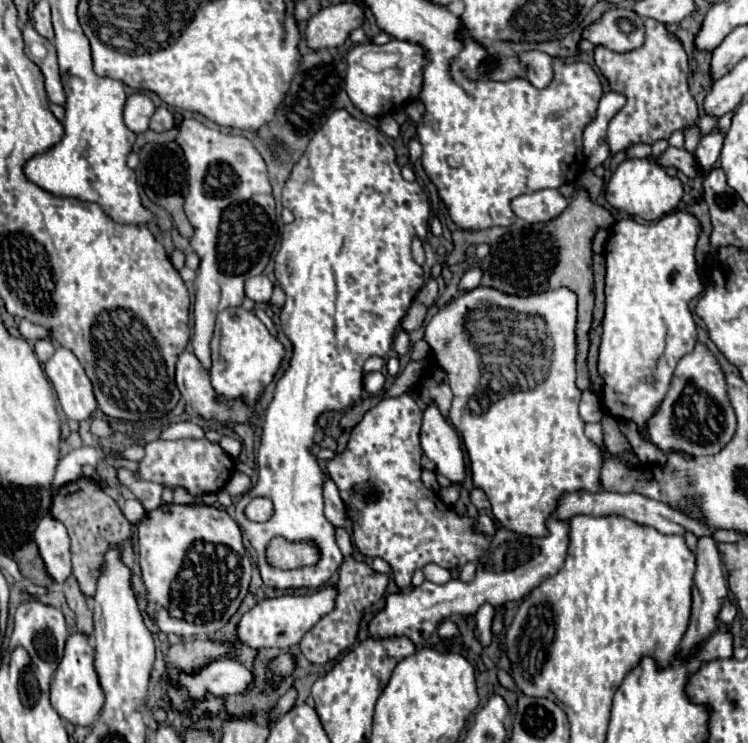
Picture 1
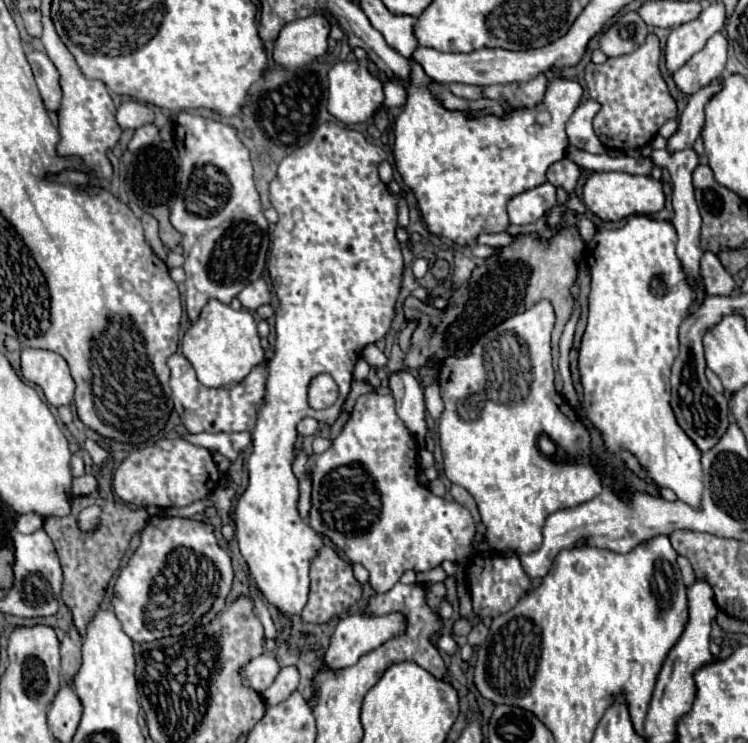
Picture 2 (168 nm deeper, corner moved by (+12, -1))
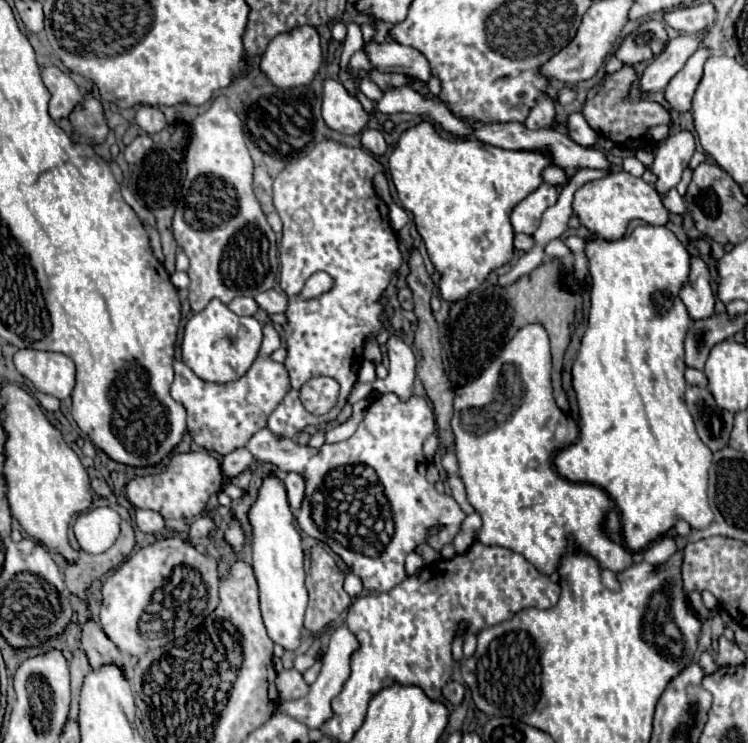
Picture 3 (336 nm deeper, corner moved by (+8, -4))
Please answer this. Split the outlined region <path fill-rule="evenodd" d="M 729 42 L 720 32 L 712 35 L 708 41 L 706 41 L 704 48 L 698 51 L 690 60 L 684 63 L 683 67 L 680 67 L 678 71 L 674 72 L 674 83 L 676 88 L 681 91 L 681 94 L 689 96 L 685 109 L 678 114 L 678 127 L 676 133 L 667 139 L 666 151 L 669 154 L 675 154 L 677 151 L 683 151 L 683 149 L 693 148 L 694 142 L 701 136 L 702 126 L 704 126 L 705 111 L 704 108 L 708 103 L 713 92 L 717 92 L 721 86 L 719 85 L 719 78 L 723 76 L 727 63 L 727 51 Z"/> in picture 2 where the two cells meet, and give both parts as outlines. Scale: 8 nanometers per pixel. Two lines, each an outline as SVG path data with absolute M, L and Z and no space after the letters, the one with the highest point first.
M720 32L706 41L704 48L674 72L674 83L681 94L694 95L702 87L719 80L725 72L729 42Z
M716 80L689 96L685 109L678 114L676 133L667 139L665 149L669 154L693 148L694 142L701 136L702 126L704 126L706 103L712 97L713 92L717 92L719 88L721 88L719 80Z

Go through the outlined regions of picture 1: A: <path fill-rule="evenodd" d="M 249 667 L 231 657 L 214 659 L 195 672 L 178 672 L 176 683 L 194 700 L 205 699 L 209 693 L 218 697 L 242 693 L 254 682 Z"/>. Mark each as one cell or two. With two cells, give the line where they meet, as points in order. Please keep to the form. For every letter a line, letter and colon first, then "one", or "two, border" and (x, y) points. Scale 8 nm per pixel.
A: one

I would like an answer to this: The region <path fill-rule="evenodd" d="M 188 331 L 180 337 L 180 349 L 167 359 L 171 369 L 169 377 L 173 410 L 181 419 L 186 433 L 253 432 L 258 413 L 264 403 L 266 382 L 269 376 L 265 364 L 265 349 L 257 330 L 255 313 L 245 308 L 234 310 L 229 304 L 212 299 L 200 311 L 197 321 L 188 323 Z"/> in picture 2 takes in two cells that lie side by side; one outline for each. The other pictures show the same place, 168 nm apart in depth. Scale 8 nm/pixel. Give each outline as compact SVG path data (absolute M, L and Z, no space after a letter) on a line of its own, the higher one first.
M212 299L208 301L200 311L197 321L188 323L188 331L184 331L180 337L180 352L188 359L192 365L198 381L210 388L230 389L240 383L252 368L265 362L265 349L261 346L261 335L257 330L257 317L255 313L245 310L245 308L234 310L229 304Z
M178 350L167 359L171 369L169 377L170 390L173 401L173 410L181 419L182 429L186 433L236 433L253 432L258 413L264 403L266 382L269 376L267 364L258 364L252 368L240 383L230 389L210 388L202 385L188 359Z

